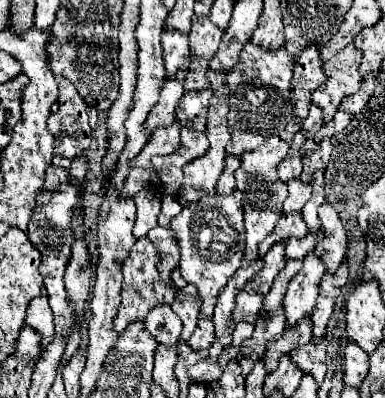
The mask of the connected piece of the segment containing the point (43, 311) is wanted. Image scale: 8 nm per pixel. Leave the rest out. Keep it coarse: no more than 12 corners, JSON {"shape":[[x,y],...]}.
{"shape":[[48,296],[28,304],[26,326],[42,334],[42,348],[54,338],[54,316]]}

